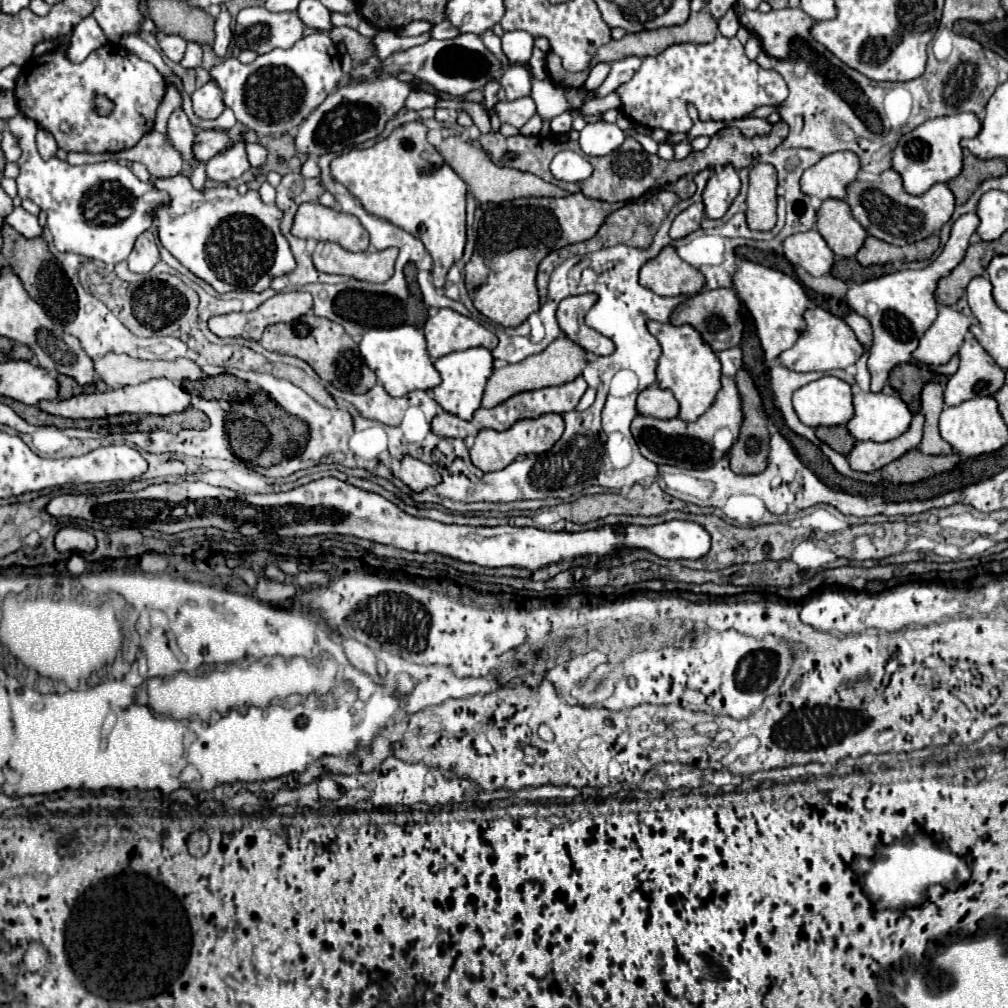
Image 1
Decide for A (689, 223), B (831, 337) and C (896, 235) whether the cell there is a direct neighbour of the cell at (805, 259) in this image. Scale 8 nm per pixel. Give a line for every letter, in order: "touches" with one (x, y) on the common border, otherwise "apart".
A: apart
B: apart
C: apart

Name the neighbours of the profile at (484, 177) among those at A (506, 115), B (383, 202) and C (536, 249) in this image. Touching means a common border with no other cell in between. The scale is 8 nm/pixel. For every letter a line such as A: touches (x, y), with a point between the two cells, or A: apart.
A: apart
B: touches (451, 168)
C: touches (523, 197)

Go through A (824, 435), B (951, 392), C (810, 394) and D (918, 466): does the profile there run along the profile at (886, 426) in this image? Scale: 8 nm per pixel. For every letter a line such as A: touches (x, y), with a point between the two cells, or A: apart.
A: touches (851, 433)
B: apart
C: touches (853, 407)
D: apart

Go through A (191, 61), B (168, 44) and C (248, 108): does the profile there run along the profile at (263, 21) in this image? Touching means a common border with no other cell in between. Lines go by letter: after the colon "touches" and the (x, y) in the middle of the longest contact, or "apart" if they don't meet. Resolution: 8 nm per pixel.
A: apart
B: apart
C: touches (283, 48)

